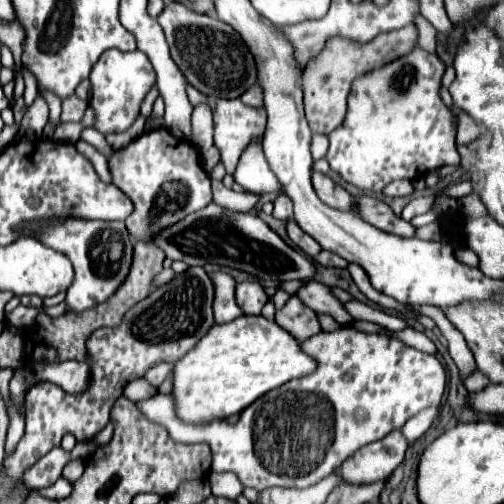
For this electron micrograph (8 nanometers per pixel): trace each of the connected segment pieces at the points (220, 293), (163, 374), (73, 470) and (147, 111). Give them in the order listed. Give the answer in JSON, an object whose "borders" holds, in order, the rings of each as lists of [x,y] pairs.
{"borders":[[[[215,272],[211,278],[215,284],[215,324],[225,324],[239,318],[243,312],[235,302],[235,280],[223,272]]],[[[157,364],[157,366],[153,366],[153,368],[145,374],[145,378],[147,378],[153,386],[159,386],[159,384],[173,372],[173,366],[175,366],[175,364]]],[[[71,460],[71,462],[63,468],[63,476],[65,476],[67,480],[75,482],[75,480],[79,480],[79,476],[81,476],[81,472],[83,472],[83,470],[85,470],[83,460]]],[[[156,83],[153,85],[151,90],[148,92],[140,106],[140,114],[145,118],[148,118],[152,112],[153,104],[158,97],[159,91]]]]}

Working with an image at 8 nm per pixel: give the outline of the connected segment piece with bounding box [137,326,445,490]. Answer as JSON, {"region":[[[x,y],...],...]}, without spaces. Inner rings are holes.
{"region":[[[343,326],[337,332],[311,336],[301,346],[319,362],[317,370],[257,398],[241,412],[235,426],[227,420],[185,424],[177,420],[171,394],[157,394],[137,406],[149,420],[163,424],[173,440],[207,442],[213,452],[211,472],[233,472],[245,488],[265,490],[271,486],[313,486],[361,446],[385,438],[423,408],[441,402],[445,390],[441,362],[399,340]]]}

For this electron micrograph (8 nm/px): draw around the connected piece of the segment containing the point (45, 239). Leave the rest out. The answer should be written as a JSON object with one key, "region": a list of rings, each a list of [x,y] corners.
{"region":[[[67,220],[65,224],[49,224],[39,238],[43,244],[61,250],[75,268],[75,280],[67,290],[67,312],[81,314],[103,304],[127,280],[133,262],[133,244],[123,222],[103,220]]]}

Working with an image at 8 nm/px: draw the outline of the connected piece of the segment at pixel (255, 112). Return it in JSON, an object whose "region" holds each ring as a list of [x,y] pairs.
{"region":[[[239,98],[237,100],[217,100],[215,102],[215,112],[213,112],[213,126],[215,126],[215,146],[221,154],[221,162],[227,170],[227,174],[235,172],[235,166],[239,162],[239,156],[243,154],[243,150],[247,148],[247,144],[255,138],[261,136],[261,132],[265,130],[265,110],[263,108],[251,108],[245,106]]]}

